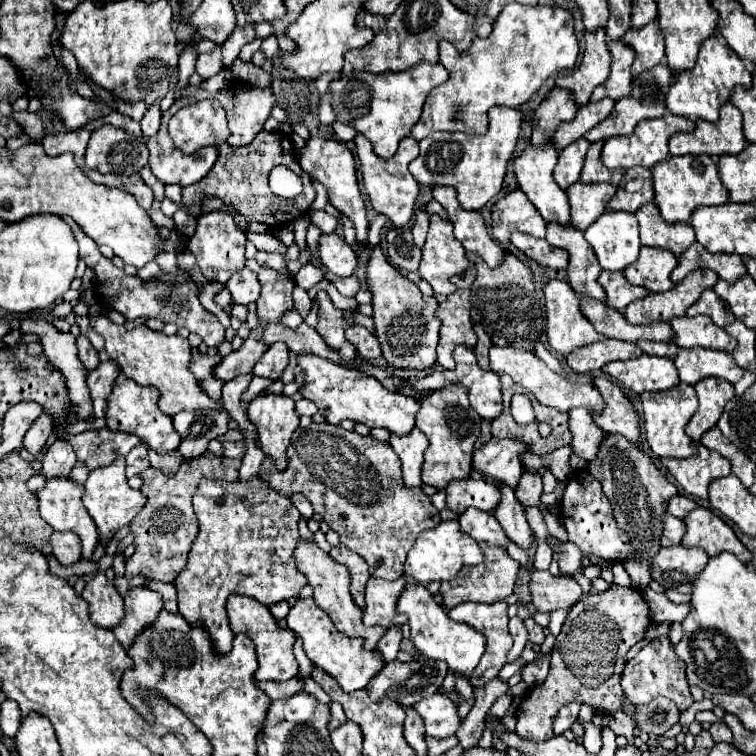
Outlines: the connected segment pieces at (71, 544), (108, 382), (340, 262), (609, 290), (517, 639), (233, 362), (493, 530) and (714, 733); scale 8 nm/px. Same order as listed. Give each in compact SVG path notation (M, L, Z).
M65 531L65 533L53 533L51 537L53 555L61 565L73 565L81 559L81 541L77 533Z
M103 361L103 363L99 363L99 367L95 371L89 373L87 387L89 387L89 393L91 393L91 403L93 403L91 417L95 417L95 419L105 417L107 397L113 389L117 375L119 375L119 369L113 361Z
M335 233L321 235L319 251L325 267L337 277L351 277L357 267L355 251Z
M603 271L601 277L599 277L599 283L601 287L605 289L605 303L617 311L623 311L631 301L637 301L637 299L643 299L649 295L647 289L643 287L635 287L631 285L623 273L607 273Z
M513 617L513 619L509 619L509 631L511 631L511 635L513 635L513 647L511 647L509 655L507 655L507 659L513 661L513 659L517 659L519 653L525 649L527 629L525 629L525 625L523 625L523 621L521 621L519 617Z
M251 333L245 339L245 343L241 345L241 349L231 351L227 357L223 357L215 365L213 375L221 381L231 381L239 375L245 375L255 367L255 363L263 357L265 351L267 351L267 347L259 345L259 333Z
M467 509L467 513L459 515L459 523L461 523L461 529L467 535L471 535L475 541L485 543L489 547L507 549L509 539L491 513L483 513L479 509Z
M713 723L711 729L709 729L709 733L711 733L711 737L713 737L715 743L733 743L733 735L731 735L731 731L727 729L725 723L721 723L721 725Z

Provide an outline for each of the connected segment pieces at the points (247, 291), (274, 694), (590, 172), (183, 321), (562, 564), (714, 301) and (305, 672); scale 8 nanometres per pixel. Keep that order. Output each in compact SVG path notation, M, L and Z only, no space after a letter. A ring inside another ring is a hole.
M243 269L241 273L233 275L225 287L231 291L231 297L233 297L233 303L241 303L241 305L249 305L249 303L255 303L257 297L259 297L259 281L257 281L257 275L251 271L251 269Z
M291 679L291 681L281 681L281 683L263 681L263 683L257 683L257 687L275 701L275 699L285 699L303 691L303 681L301 679Z
M597 141L589 147L587 157L585 157L585 165L583 165L583 171L581 171L581 181L583 183L615 183L617 185L617 175L621 177L623 171L617 173L617 171L603 167L601 147L603 147L603 141Z
M65 217L65 221L71 225L73 235L79 243L79 253L81 259L85 261L87 267L91 267L95 271L97 277L97 293L103 301L103 305L107 309L115 309L119 313L123 313L129 321L137 319L137 317L155 317L161 319L163 323L175 323L179 327L187 327L191 333L197 333L203 343L207 347L219 347L221 341L225 339L225 329L223 325L217 321L217 317L213 313L209 313L197 297L197 285L189 279L189 275L177 275L177 277L167 277L163 275L161 281L141 281L133 275L125 275L121 269L117 269L109 259L105 259L99 253L99 247L95 245L95 241L91 237L87 237L83 233L83 229L69 217ZM169 281L169 283L167 283Z
M561 543L561 557L559 557L559 571L563 575L573 577L577 571L583 571L583 563L581 563L583 555L579 551L579 547L571 545L571 543Z
M707 289L689 309L687 309L687 315L689 317L695 317L695 315L709 315L715 325L719 327L727 327L735 321L735 315L731 313L731 309L715 295L713 289Z
M297 639L297 643L295 643L293 651L295 651L297 663L299 663L299 677L303 677L303 679L311 679L311 671L313 671L313 665L311 665L311 661L307 661L307 657L305 657L305 653L303 653L301 649L303 649L303 643Z

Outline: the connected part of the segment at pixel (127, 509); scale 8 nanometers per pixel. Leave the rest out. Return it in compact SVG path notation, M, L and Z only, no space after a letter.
M119 457L119 461L115 461L113 465L101 467L97 471L89 473L89 479L85 481L85 495L83 495L83 505L87 509L87 513L91 515L91 519L95 521L97 533L99 533L99 543L103 547L109 545L109 541L113 539L113 535L129 525L137 513L145 507L147 497L141 491L135 491L127 485L127 477L125 477L125 457Z

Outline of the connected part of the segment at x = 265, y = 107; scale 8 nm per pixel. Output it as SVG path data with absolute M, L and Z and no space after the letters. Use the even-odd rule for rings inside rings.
M235 85L221 91L221 105L227 111L231 147L249 145L263 129L265 119L271 115L275 95L269 89L255 89L247 85Z

